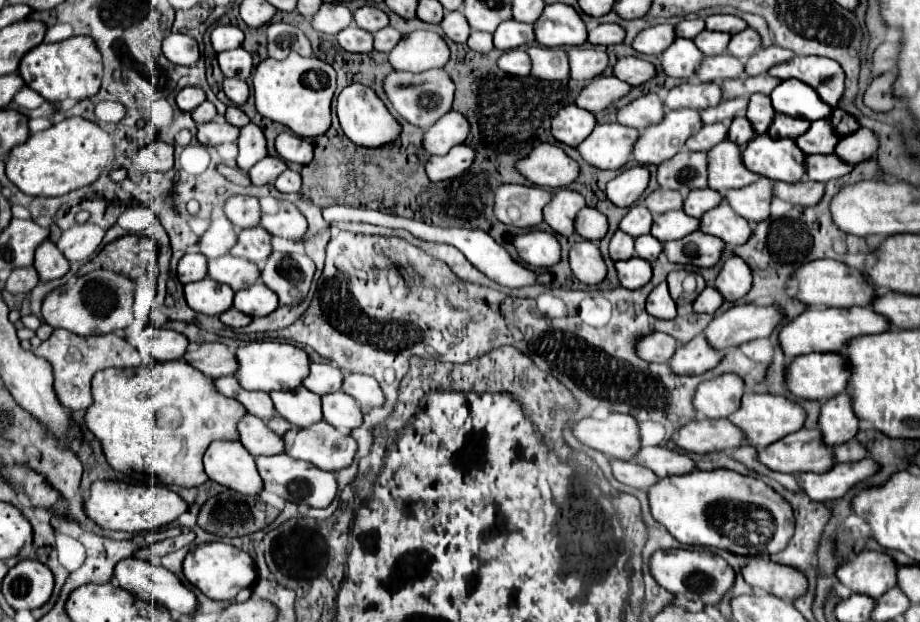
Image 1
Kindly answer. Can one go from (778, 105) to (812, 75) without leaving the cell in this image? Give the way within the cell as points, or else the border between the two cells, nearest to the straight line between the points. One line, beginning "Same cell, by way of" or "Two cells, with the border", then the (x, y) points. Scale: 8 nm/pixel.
Two cells, with the border (781, 80), (798, 79), (806, 83), (817, 91), (819, 97), (827, 105), (833, 108)

